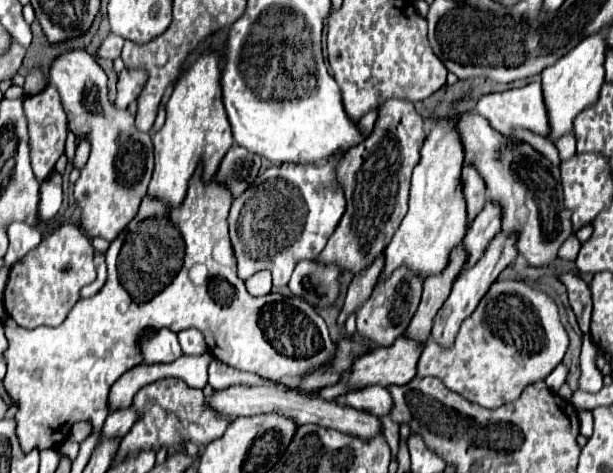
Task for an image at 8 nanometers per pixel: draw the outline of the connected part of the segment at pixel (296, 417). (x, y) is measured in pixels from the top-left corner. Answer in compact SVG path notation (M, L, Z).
M230 386L226 390L218 390L212 398L206 400L218 414L238 418L238 416L254 416L254 414L268 414L268 412L280 412L280 416L288 416L298 426L302 424L318 424L324 428L334 428L350 436L360 436L362 440L370 440L372 436L382 434L382 422L378 416L372 416L370 412L358 412L348 406L340 406L336 402L326 402L320 398L308 398L292 390L282 388L270 388L270 386Z

